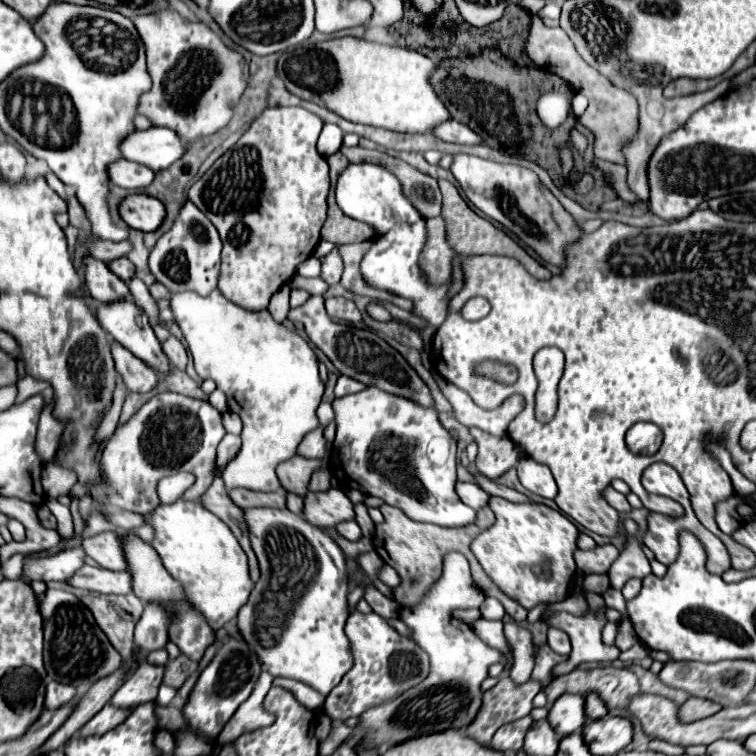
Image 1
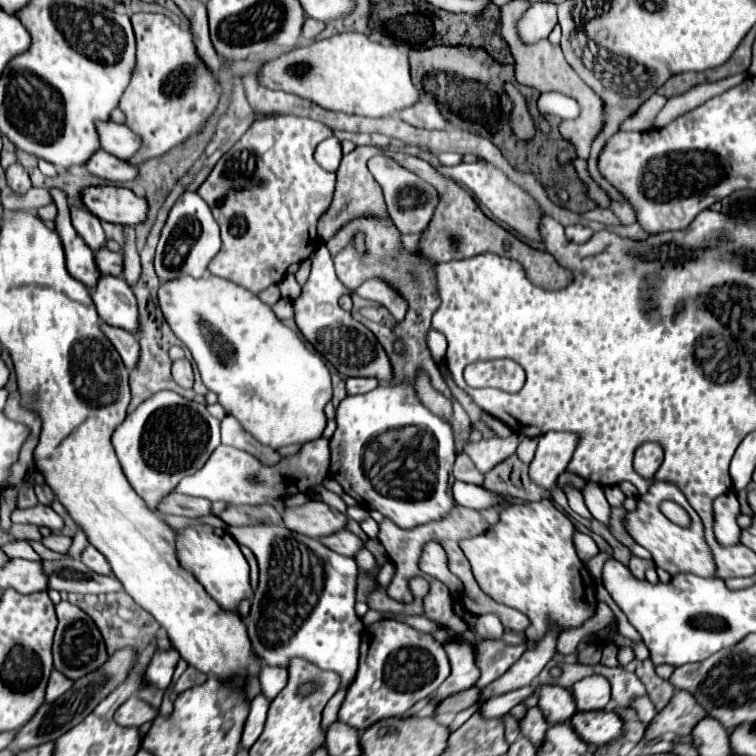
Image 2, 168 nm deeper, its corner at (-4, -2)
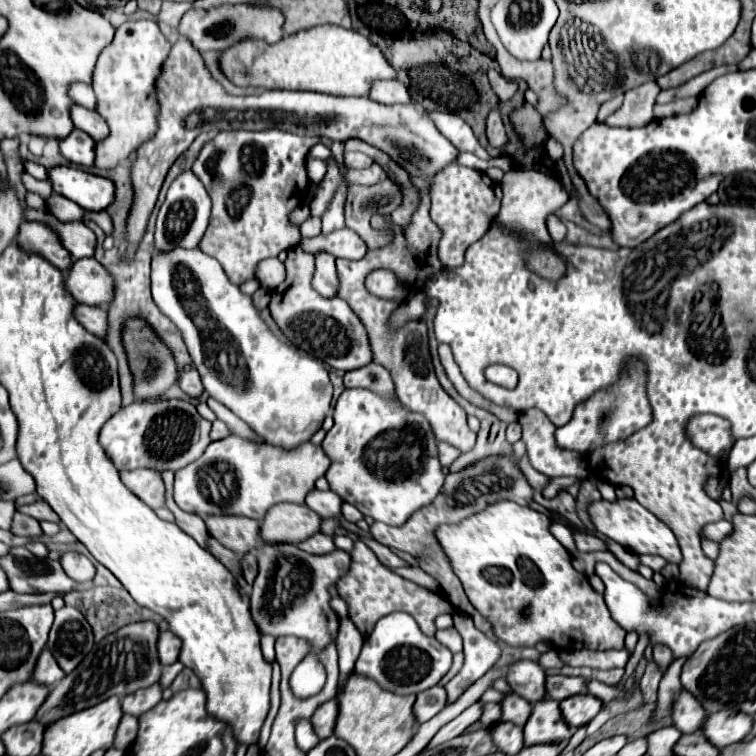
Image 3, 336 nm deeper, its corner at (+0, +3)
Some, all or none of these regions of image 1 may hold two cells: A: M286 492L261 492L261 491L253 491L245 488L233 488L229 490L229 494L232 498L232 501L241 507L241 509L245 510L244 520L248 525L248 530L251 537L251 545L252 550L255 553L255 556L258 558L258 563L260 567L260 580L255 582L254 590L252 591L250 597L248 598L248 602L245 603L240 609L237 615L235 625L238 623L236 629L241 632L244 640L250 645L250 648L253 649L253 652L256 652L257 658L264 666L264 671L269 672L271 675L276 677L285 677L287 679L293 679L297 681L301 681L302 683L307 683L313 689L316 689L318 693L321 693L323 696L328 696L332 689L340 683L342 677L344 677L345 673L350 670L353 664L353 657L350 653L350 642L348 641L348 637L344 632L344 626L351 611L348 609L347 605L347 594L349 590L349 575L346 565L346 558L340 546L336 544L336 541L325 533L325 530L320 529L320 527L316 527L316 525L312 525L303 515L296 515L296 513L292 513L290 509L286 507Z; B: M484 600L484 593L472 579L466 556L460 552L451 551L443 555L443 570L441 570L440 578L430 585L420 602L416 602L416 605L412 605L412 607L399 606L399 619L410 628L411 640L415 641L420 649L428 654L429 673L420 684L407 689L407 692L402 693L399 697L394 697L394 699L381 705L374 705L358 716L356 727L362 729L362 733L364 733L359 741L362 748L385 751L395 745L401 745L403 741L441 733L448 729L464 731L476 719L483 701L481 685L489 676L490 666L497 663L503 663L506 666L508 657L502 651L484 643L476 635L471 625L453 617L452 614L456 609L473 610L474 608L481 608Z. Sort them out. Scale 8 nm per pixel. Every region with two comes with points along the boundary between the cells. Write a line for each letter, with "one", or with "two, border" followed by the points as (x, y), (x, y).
A: two, border (285, 508), (255, 506), (245, 510)
B: one

